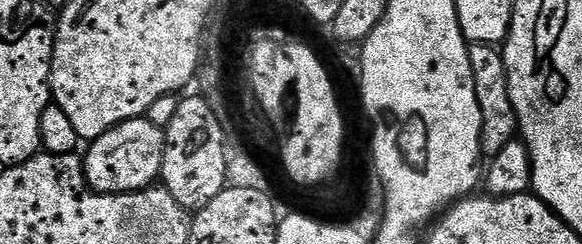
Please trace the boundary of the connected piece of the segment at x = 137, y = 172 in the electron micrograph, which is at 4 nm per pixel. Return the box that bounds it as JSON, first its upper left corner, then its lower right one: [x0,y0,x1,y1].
[83,117,165,195]

